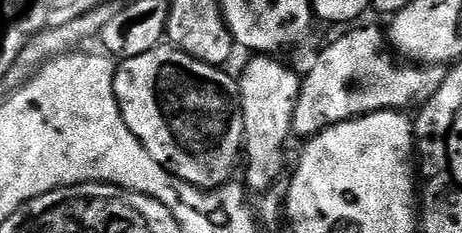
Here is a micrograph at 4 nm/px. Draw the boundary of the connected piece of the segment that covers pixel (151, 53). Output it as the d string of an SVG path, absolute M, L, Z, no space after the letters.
M160 45L142 51L139 55L131 55L129 58L122 60L115 68L115 96L117 97L117 105L121 109L121 117L125 121L125 125L129 125L129 129L133 133L133 137L137 137L137 141L141 141L141 145L147 151L148 159L155 162L157 167L162 167L166 174L174 177L180 184L186 185L192 189L218 189L232 182L231 174L235 171L235 166L240 166L241 156L245 151L245 140L243 137L243 110L241 109L241 93L239 92L239 81L234 74L226 75L223 67L214 67L208 63L197 61L193 57L189 57L184 51L178 47L170 45Z

